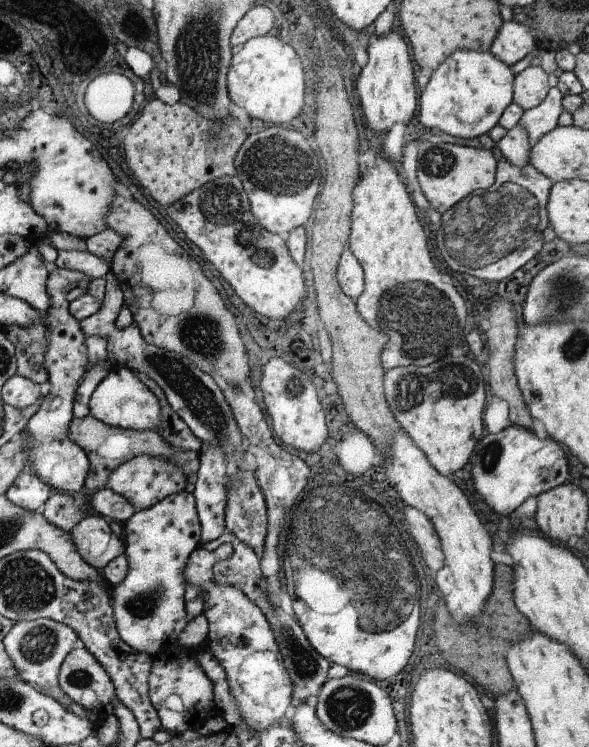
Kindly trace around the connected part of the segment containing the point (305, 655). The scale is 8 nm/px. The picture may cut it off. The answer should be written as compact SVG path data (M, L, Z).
M284 614L281 617L284 620L270 620L270 624L272 624L272 631L275 634L276 643L280 648L280 653L282 654L286 669L293 683L291 708L287 713L290 717L293 715L296 705L316 700L320 688L323 687L324 682L328 679L331 663L328 662L326 658L322 658L322 656L308 644L309 641L306 640L306 634L302 632L303 628L300 628L300 626L292 620L292 616Z

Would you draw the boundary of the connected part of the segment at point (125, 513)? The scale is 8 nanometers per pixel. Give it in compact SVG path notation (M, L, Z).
M106 487L90 495L89 507L107 520L121 524L125 524L137 511L127 497Z

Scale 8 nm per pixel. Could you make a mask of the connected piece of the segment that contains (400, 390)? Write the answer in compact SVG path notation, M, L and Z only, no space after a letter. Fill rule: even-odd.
M432 364L428 368L396 368L386 371L384 374L384 393L389 408L395 417L395 420L403 427L403 430L412 438L412 441L423 450L427 456L427 460L442 474L443 476L451 476L457 470L463 469L466 462L470 460L474 448L478 448L478 440L484 432L484 424L482 424L482 416L484 416L484 408L486 408L486 394L484 394L484 386L480 384L476 388L476 392L472 392L470 396L462 396L462 398L450 398L450 396L440 396L436 398L436 394L426 400L414 400L416 392L420 390L420 382L426 380L428 372L438 372L442 368L442 364Z

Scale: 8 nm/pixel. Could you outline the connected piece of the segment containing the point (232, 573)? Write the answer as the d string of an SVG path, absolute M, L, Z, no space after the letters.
M225 532L218 540L206 540L202 548L214 551L222 544L230 544L233 553L227 559L215 562L214 573L217 583L220 586L233 586L242 590L252 602L266 598L268 594L264 590L259 554L230 532Z

